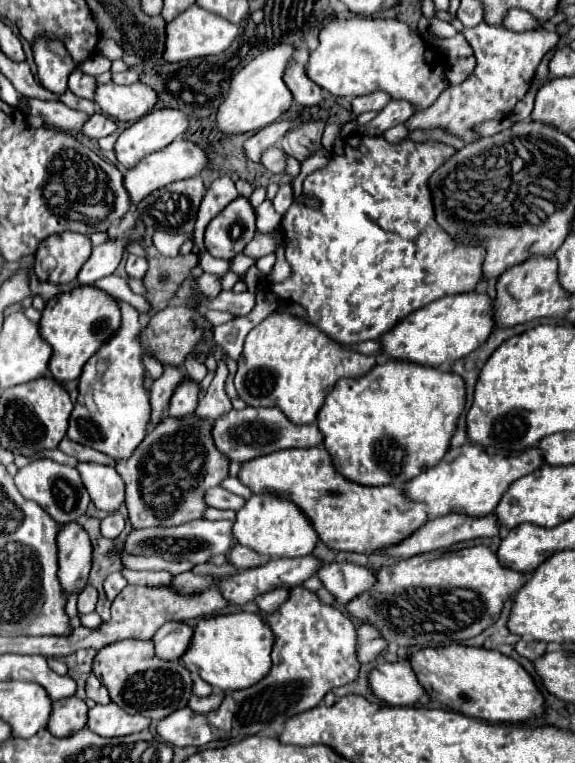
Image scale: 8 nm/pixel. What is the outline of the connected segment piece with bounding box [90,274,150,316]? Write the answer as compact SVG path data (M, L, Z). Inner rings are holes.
M112 274L112 276L102 278L102 280L98 280L98 282L90 284L90 286L98 288L98 290L104 290L106 294L112 294L112 296L116 296L116 298L122 298L124 302L132 304L132 306L140 312L140 316L148 316L148 314L146 314L146 312L150 310L148 302L142 300L142 296L138 296L138 294L134 294L134 292L130 290L126 278L120 278L120 276L114 276L114 274Z

